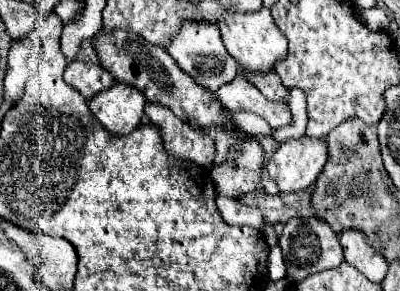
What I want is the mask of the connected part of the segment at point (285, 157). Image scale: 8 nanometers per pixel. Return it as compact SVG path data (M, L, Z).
M299 137L279 143L279 149L267 161L267 171L281 193L303 191L315 183L327 161L327 141Z

